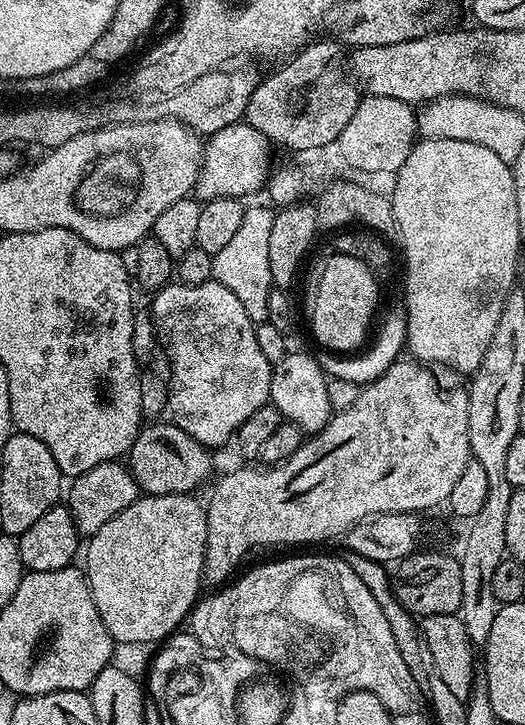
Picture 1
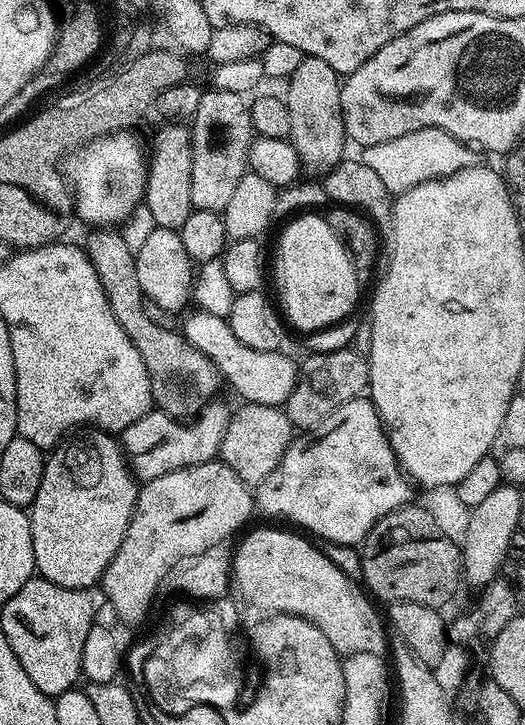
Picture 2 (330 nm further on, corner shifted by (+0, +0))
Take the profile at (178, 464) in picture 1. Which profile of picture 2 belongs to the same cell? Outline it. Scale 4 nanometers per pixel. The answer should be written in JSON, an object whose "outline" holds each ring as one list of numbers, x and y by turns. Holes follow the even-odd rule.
{"outline":[[247,402,239,406,241,408,233,416,227,417,228,425,224,437,220,439,218,456,223,464,234,470,234,474,238,474,240,481,255,486,262,483,278,466,278,462,292,445,294,429,283,407,275,408]]}

